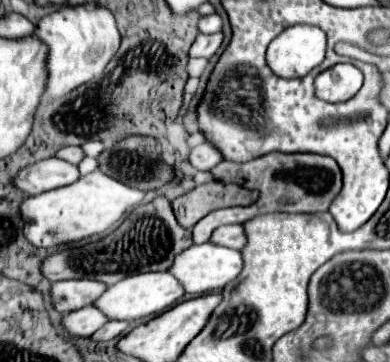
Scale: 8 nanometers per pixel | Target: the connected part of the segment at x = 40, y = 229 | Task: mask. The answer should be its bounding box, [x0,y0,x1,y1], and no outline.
[20,170,144,248]

